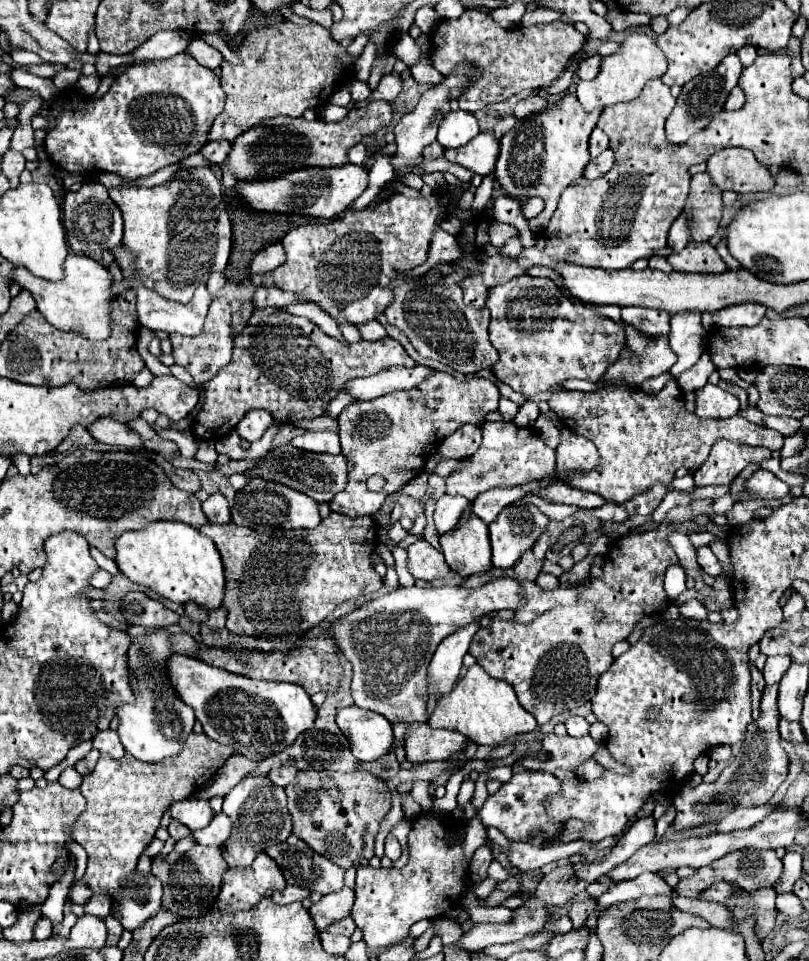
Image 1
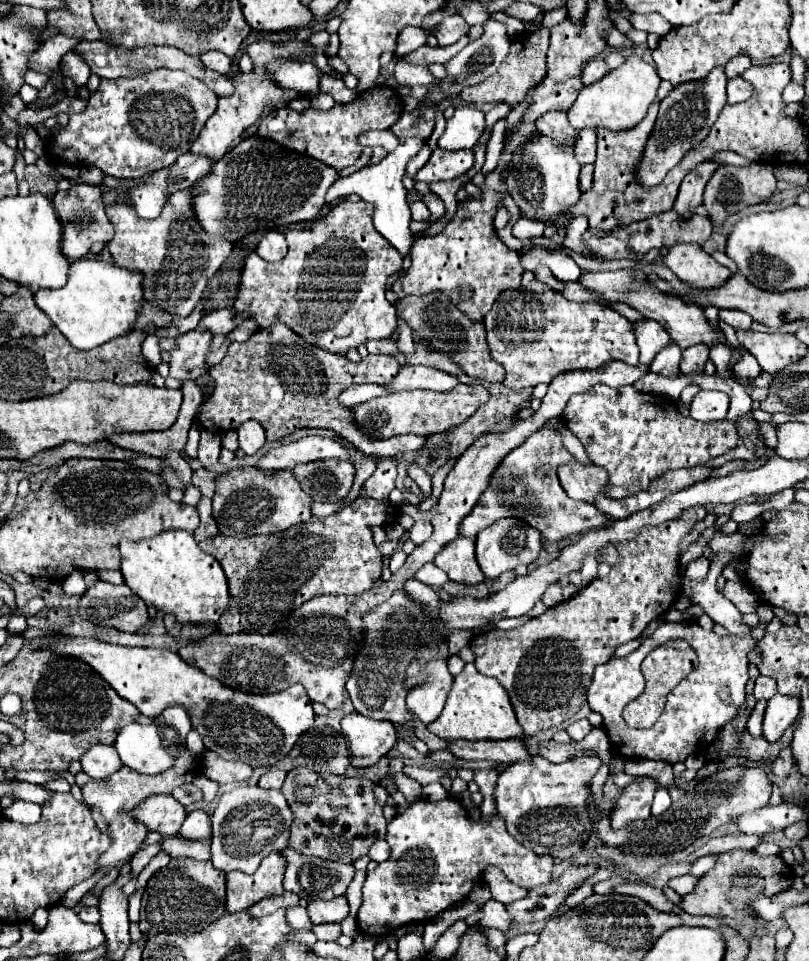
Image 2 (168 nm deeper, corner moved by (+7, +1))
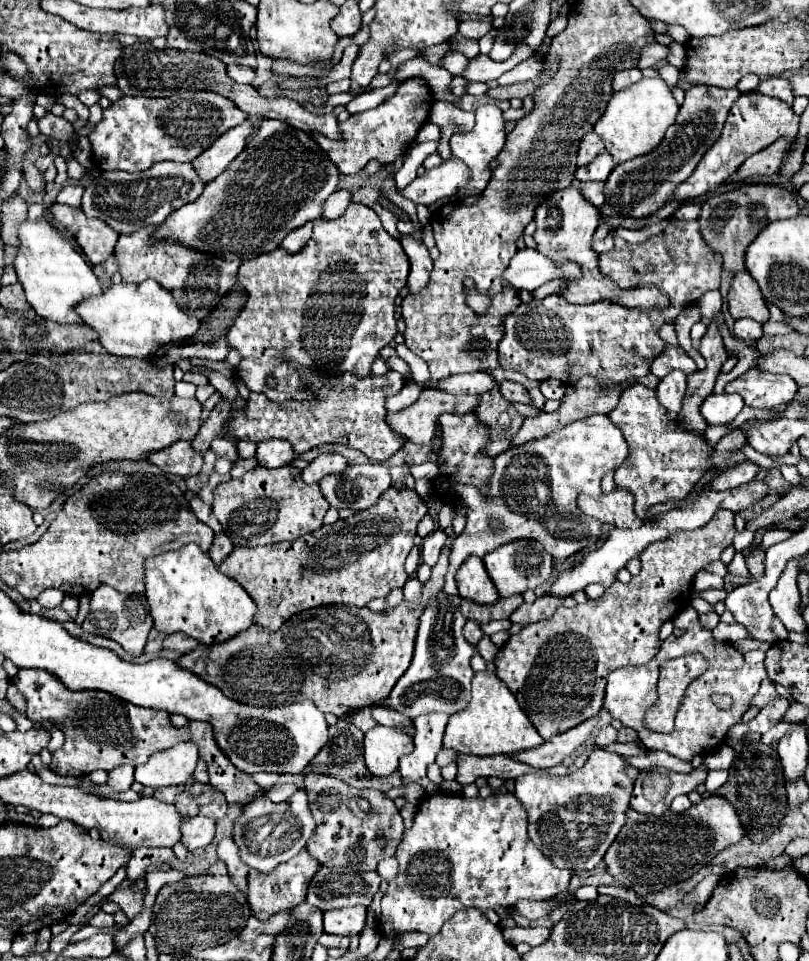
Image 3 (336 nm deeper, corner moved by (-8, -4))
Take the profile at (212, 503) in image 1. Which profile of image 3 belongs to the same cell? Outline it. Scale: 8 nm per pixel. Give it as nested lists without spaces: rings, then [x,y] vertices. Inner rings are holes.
[[[217,533],[213,547],[209,549],[209,557],[213,559],[213,563],[219,565],[231,551],[233,551],[233,543],[229,541],[229,537],[225,533]]]

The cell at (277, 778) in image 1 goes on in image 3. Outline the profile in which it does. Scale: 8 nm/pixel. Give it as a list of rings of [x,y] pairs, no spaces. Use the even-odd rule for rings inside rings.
[[[291,783],[275,785],[273,789],[269,789],[269,791],[267,791],[267,797],[269,797],[271,801],[279,803],[279,801],[287,801],[295,791],[297,791],[297,787],[295,787],[295,785],[291,785]]]

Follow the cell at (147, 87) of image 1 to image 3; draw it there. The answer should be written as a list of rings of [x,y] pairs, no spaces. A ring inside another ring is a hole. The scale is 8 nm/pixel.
[[[189,91],[185,99],[181,97],[159,97],[159,99],[147,99],[147,97],[121,97],[119,101],[111,103],[103,111],[103,119],[91,129],[89,141],[93,149],[93,159],[101,171],[147,171],[159,161],[175,161],[185,163],[199,157],[219,135],[223,135],[227,129],[239,125],[245,121],[245,113],[227,97],[215,93],[215,91]]]

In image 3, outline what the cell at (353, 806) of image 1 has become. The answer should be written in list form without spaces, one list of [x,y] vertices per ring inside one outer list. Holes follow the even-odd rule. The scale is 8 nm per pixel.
[[[307,773],[305,791],[317,823],[305,849],[321,865],[349,867],[355,871],[375,871],[383,857],[395,855],[403,839],[403,821],[395,803],[377,789],[355,789],[333,775]]]

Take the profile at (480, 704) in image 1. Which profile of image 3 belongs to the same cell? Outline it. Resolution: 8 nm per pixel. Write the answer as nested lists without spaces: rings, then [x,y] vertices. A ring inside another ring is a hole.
[[[479,671],[473,677],[473,693],[471,703],[463,711],[451,715],[443,747],[455,749],[457,753],[469,755],[497,755],[497,753],[515,753],[531,747],[539,747],[543,743],[541,735],[529,723],[527,715],[521,711],[515,695],[503,685],[495,673]]]

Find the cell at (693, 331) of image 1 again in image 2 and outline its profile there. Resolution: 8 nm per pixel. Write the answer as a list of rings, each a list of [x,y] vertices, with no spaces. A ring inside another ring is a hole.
[[[668,346],[664,348],[656,358],[654,362],[650,364],[650,372],[654,374],[662,374],[662,376],[678,376],[680,374],[680,358],[682,358],[682,348],[680,346]]]

